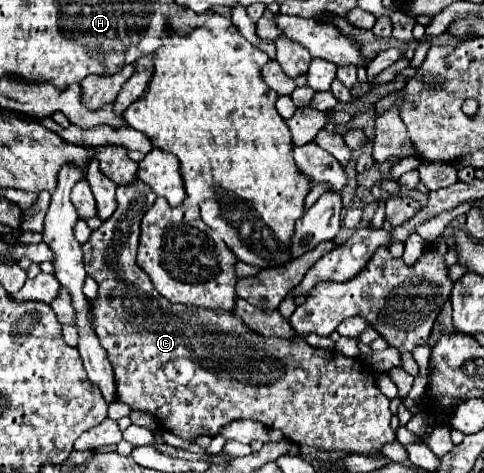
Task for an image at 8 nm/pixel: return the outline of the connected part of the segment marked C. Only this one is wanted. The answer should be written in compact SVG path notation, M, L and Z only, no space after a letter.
M136 179L130 185L120 185L116 199L116 213L92 231L82 249L86 273L100 287L94 301L94 327L114 367L118 401L126 403L130 409L154 415L164 431L190 443L202 435L216 437L224 425L240 419L252 419L264 423L268 429L280 429L286 439L296 445L368 457L380 457L378 449L396 441L396 433L390 429L390 401L376 387L376 375L362 359L346 357L340 351L310 347L306 341L280 337L266 337L264 353L264 337L250 331L234 311L168 303L154 289L150 277L136 265L140 221L156 195L144 181Z

